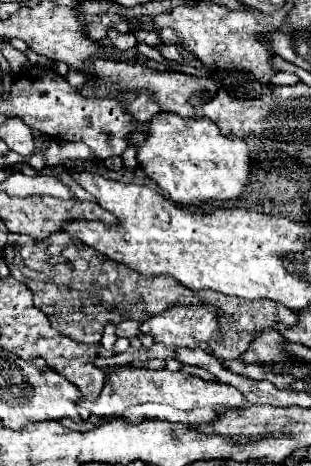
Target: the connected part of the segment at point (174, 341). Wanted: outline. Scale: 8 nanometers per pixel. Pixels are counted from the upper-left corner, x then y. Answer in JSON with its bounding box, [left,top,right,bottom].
[141,306,221,348]

